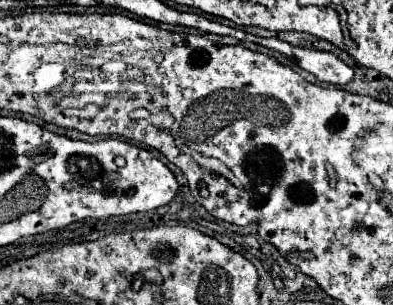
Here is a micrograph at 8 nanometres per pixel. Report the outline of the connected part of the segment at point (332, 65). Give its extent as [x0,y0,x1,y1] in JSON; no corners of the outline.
[264,37,354,85]

